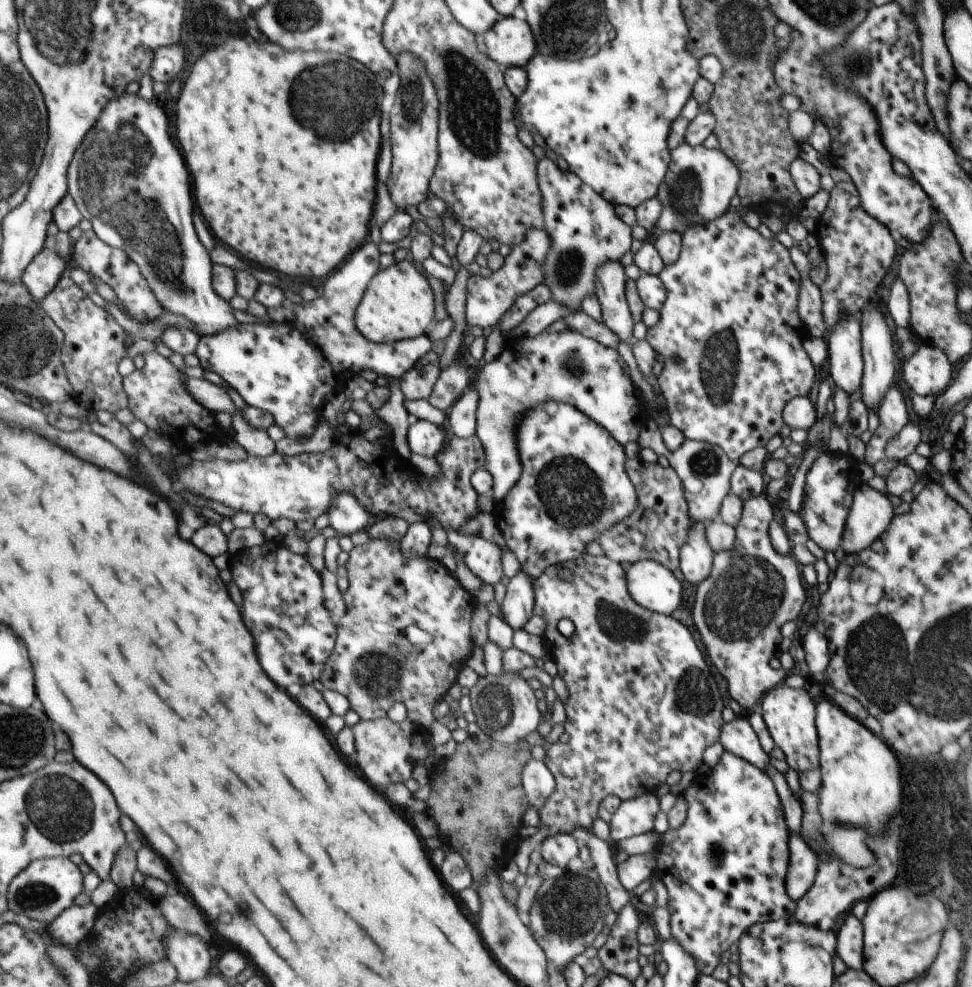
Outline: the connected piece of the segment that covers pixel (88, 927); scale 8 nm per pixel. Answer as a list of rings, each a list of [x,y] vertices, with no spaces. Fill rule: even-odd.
[[[92,903],[87,906],[74,904],[49,924],[46,928],[48,935],[63,946],[88,939],[94,930],[99,911]]]

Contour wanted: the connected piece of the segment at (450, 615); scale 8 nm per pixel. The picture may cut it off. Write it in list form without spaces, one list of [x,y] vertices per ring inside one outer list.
[[[371,539],[362,544],[355,545],[349,552],[349,559],[345,564],[348,573],[348,589],[344,592],[344,599],[347,603],[347,612],[339,620],[338,623],[338,638],[336,647],[330,660],[327,661],[326,669],[323,671],[320,682],[327,689],[331,689],[343,694],[349,699],[351,711],[361,721],[375,720],[385,717],[390,706],[394,703],[405,705],[406,719],[409,722],[420,725],[421,728],[427,728],[433,721],[431,710],[438,701],[442,700],[442,696],[447,692],[447,689],[457,681],[458,673],[466,666],[467,657],[473,652],[471,650],[471,638],[469,638],[469,620],[471,620],[471,596],[461,590],[459,582],[439,564],[439,561],[434,559],[429,560],[428,556],[421,558],[407,559],[398,547],[398,541],[386,541],[381,539]]]

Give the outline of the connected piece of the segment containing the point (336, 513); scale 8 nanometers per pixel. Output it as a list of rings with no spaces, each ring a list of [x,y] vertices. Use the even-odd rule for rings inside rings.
[[[344,491],[330,509],[328,520],[339,535],[351,536],[351,532],[365,528],[369,514],[349,491]]]

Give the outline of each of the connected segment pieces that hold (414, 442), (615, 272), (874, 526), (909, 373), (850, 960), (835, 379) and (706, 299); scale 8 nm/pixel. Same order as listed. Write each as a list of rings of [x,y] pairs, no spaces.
[[[412,419],[407,427],[406,442],[410,452],[434,458],[443,446],[443,429],[423,419]]]
[[[609,259],[597,268],[597,288],[594,294],[597,297],[602,321],[609,330],[623,342],[633,344],[631,335],[634,320],[626,303],[624,295],[625,281],[624,266],[617,259]]]
[[[866,483],[855,494],[854,506],[842,534],[842,550],[854,555],[869,545],[886,528],[893,516],[893,507],[886,494],[871,489]]]
[[[922,343],[904,360],[901,378],[915,395],[939,394],[950,386],[949,359],[938,347]]]
[[[851,913],[847,914],[836,933],[836,956],[843,961],[847,969],[859,970],[861,964],[864,964],[861,958],[861,922]]]
[[[849,317],[842,319],[828,332],[827,375],[831,377],[833,386],[852,397],[851,392],[859,388],[861,368],[864,368],[862,352],[859,352],[859,324],[855,318]]]
[[[729,209],[717,221],[707,221],[704,225],[691,227],[680,237],[681,248],[678,259],[673,264],[664,265],[657,275],[663,283],[666,297],[663,306],[658,310],[659,321],[652,327],[646,328],[644,339],[662,358],[662,370],[656,378],[669,412],[669,424],[684,434],[685,439],[705,441],[720,446],[731,460],[738,460],[743,453],[755,447],[764,447],[779,432],[779,428],[783,426],[781,408],[788,400],[807,395],[815,378],[815,368],[811,366],[809,356],[803,350],[801,338],[799,338],[799,324],[801,324],[797,312],[797,295],[800,289],[799,272],[789,259],[788,250],[775,237],[759,236],[755,229],[747,228],[743,224],[733,209]]]

